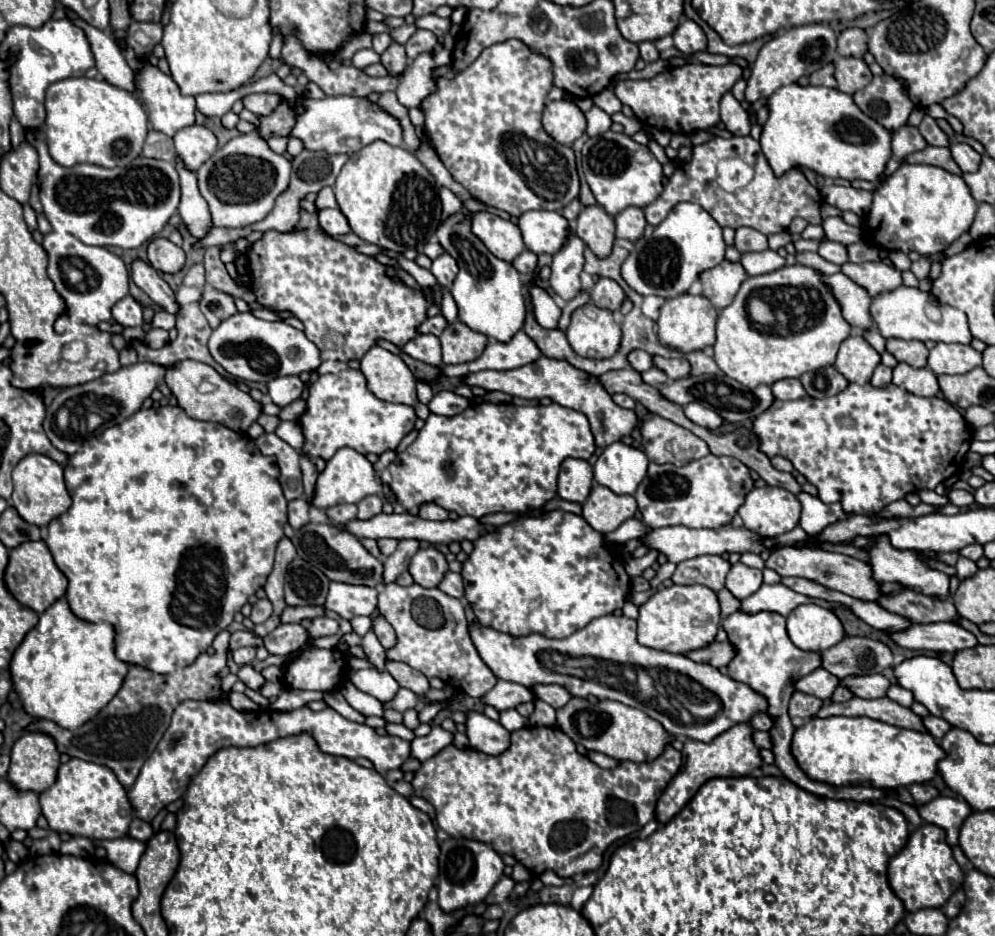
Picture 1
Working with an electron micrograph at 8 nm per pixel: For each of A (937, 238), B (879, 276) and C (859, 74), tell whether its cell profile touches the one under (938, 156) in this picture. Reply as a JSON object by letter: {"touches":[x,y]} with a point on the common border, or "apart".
{"A":{"touches":[933,165]},"B":"apart","C":"apart"}

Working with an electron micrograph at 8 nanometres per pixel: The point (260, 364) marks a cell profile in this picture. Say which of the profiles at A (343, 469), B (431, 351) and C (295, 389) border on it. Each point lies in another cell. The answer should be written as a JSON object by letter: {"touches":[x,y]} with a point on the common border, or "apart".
{"A":"apart","B":"apart","C":{"touches":[282,375]}}

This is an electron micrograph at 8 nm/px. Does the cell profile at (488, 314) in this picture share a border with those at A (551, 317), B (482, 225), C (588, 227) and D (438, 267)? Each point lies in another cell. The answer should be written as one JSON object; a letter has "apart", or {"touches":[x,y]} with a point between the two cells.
{"A":{"touches":[527,298]},"B":{"touches":[480,239]},"C":"apart","D":{"touches":[457,267]}}

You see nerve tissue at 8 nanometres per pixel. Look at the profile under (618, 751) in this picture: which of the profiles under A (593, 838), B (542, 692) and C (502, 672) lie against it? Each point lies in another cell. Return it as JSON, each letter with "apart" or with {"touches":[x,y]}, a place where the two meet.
{"A":{"touches":[646,761]},"B":{"touches":[564,704]},"C":{"touches":[640,711]}}

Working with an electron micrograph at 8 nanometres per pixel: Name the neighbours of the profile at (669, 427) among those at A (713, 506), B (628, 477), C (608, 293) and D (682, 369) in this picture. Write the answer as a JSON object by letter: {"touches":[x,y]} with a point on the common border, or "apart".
{"A":{"touches":[679,465]},"B":{"touches":[646,455]},"C":"apart","D":"apart"}

